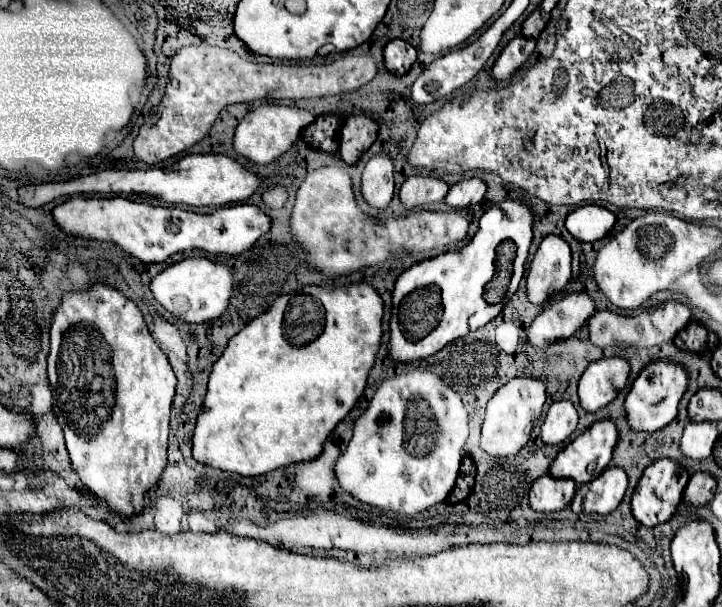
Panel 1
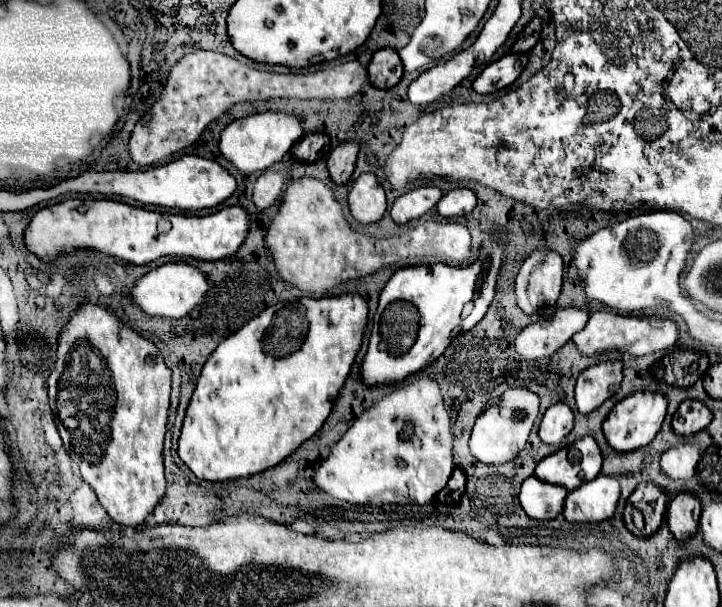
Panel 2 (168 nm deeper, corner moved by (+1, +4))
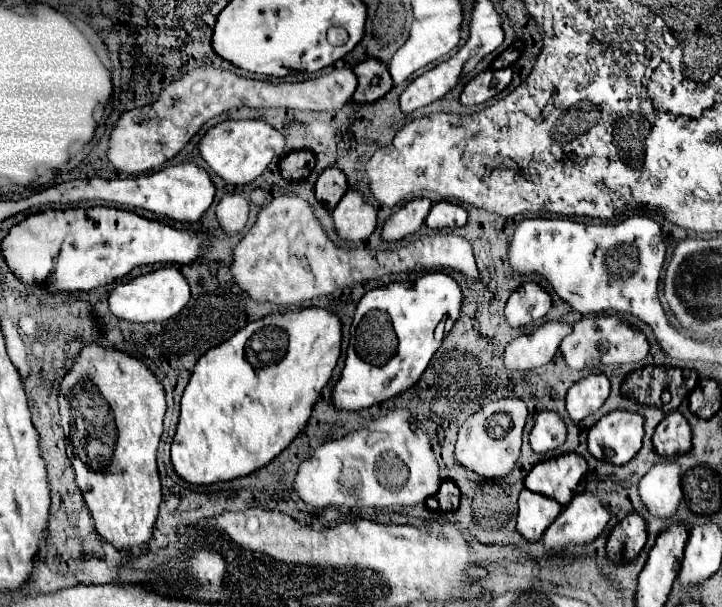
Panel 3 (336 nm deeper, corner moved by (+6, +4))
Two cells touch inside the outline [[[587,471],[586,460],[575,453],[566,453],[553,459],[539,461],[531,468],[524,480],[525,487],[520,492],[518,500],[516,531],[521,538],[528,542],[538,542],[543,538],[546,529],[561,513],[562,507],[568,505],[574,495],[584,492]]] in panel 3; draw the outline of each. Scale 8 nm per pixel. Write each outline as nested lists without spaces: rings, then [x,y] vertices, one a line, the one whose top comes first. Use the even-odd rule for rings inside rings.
[[[566,453],[553,459],[539,461],[524,480],[528,490],[556,500],[563,507],[574,495],[584,492],[588,465],[583,456]]]
[[[524,487],[518,500],[516,531],[528,542],[538,542],[562,511],[556,500]]]

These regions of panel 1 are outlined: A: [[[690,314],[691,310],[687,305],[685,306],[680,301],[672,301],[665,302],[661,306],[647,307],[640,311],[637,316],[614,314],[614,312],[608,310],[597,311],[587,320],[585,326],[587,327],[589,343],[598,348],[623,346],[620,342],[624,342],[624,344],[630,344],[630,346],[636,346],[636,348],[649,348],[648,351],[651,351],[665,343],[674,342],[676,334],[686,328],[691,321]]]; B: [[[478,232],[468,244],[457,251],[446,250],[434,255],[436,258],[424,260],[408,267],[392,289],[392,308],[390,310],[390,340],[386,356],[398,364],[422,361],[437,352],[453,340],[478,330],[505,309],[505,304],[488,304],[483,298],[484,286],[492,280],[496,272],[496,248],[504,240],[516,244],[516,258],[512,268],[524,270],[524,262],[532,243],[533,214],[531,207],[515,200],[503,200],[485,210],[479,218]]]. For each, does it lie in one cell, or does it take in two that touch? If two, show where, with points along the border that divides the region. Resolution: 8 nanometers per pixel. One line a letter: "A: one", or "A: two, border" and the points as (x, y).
A: one
B: one

